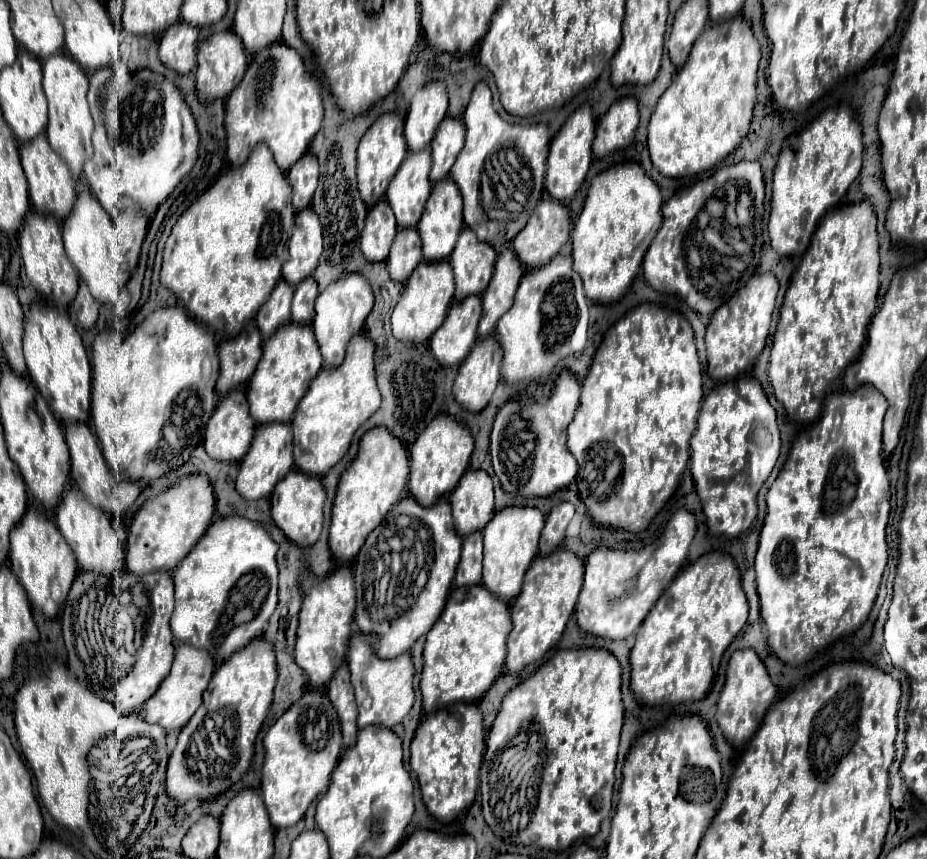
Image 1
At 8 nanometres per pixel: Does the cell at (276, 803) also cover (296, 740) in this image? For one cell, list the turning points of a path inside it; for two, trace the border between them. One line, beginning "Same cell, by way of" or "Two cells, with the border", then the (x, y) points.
Same cell, by way of (290, 776)

